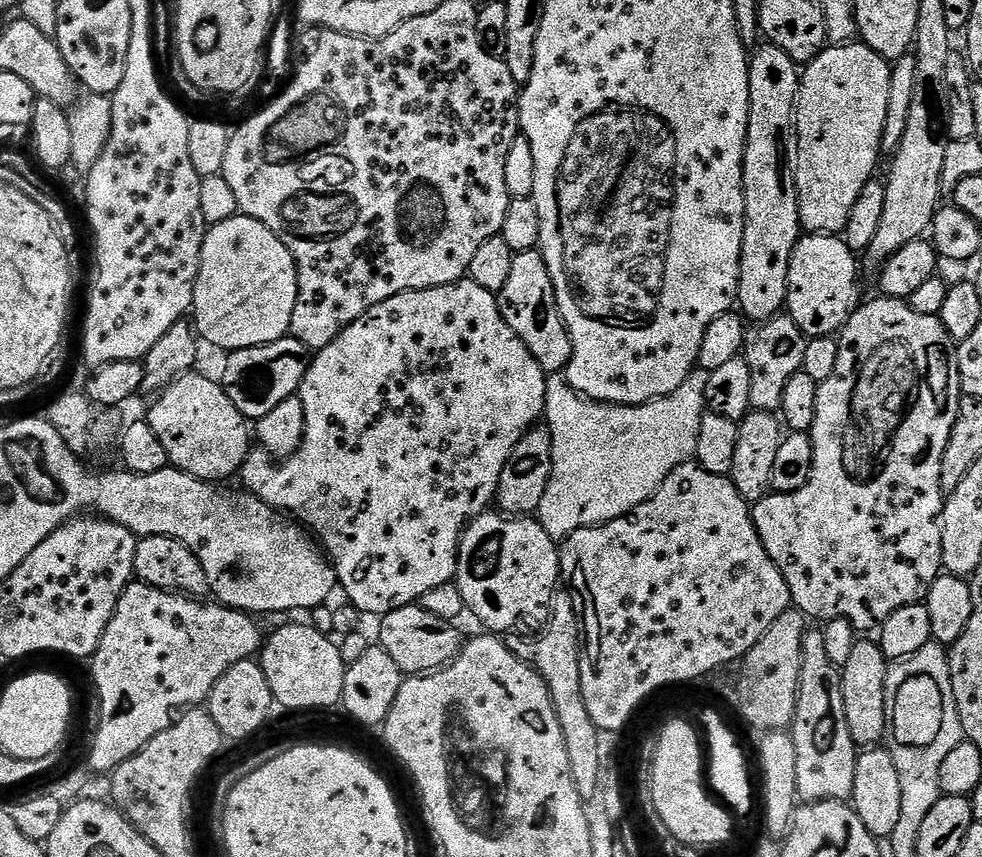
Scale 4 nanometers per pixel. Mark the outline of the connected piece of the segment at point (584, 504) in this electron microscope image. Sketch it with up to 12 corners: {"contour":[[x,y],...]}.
{"contour":[[707,372],[603,404],[549,375],[552,540],[649,500],[696,454]]}

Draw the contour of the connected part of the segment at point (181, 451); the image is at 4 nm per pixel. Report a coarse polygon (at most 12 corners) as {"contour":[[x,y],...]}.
{"contour":[[190,371],[146,419],[171,467],[235,477],[250,424],[223,383]]}

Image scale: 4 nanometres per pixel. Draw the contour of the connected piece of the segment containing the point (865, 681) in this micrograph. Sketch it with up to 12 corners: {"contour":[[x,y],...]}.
{"contour":[[857,639],[842,667],[842,706],[857,749],[888,735],[890,661]]}

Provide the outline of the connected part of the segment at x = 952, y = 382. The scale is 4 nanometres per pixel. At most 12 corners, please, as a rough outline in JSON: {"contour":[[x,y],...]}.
{"contour":[[861,303],[806,486],[750,508],[794,608],[875,629],[942,574],[957,345]]}

